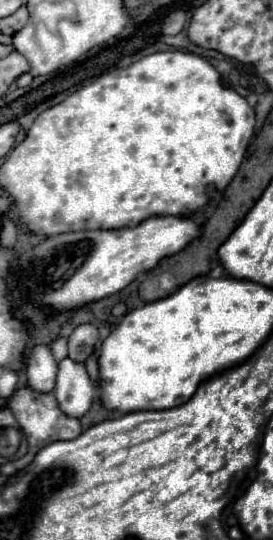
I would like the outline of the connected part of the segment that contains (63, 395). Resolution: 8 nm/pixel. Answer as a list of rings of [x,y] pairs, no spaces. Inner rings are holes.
[[[69,358],[59,362],[57,382],[55,382],[55,398],[59,408],[73,418],[81,418],[93,404],[95,386],[83,364],[77,364]]]

